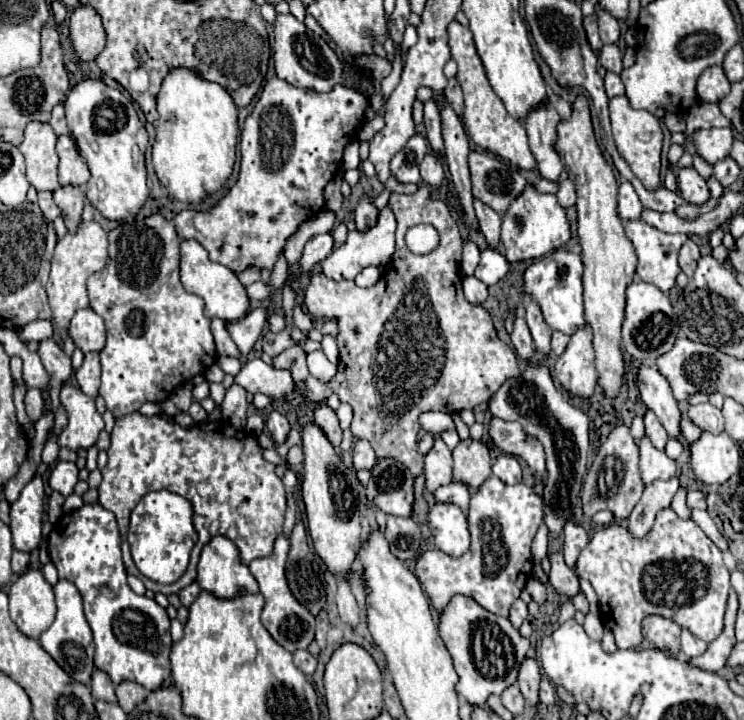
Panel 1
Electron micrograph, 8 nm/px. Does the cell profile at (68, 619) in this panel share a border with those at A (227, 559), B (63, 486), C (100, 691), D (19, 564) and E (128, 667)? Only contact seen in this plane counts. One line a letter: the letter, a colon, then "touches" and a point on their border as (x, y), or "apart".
A: apart
B: apart
C: touches (91, 676)
D: apart
E: touches (84, 615)

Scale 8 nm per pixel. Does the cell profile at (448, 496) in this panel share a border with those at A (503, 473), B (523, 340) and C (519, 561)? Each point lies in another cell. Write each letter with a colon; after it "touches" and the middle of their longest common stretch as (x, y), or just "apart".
A: apart
B: apart
C: touches (469, 502)

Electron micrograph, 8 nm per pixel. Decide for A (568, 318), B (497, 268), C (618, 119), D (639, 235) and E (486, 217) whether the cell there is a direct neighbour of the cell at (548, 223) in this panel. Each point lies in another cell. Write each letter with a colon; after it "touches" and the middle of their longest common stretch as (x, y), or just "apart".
A: touches (548, 253)
B: touches (505, 257)
C: apart
D: apart
E: touches (500, 230)

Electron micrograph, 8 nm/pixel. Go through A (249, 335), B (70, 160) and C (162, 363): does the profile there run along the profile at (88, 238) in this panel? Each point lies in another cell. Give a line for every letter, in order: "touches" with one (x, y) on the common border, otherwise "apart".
A: apart
B: apart
C: touches (97, 271)

